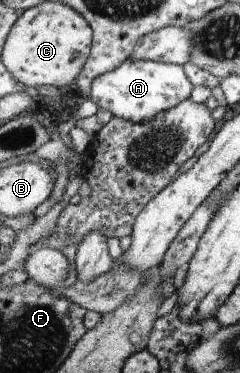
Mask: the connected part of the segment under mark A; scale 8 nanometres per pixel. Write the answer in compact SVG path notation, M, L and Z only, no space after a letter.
M132 56L114 71L98 76L92 83L88 99L97 107L111 111L117 118L142 123L188 100L194 86L182 64L134 59Z

